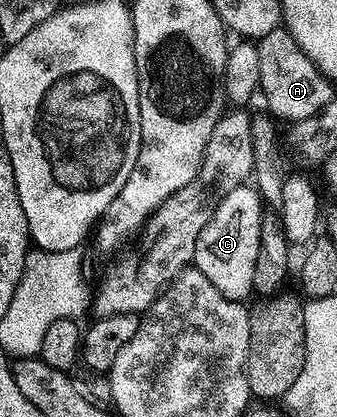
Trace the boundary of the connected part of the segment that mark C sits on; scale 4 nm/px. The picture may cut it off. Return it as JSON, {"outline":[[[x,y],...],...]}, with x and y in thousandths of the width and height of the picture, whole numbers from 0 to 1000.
{"outline":[[[730,439],[697,448],[650,487],[650,496],[626,516],[614,544],[591,554],[591,583],[579,583],[579,612],[570,633],[650,695],[688,722],[724,724],[727,710],[751,703],[757,669],[757,631],[774,600],[774,472]]]}

